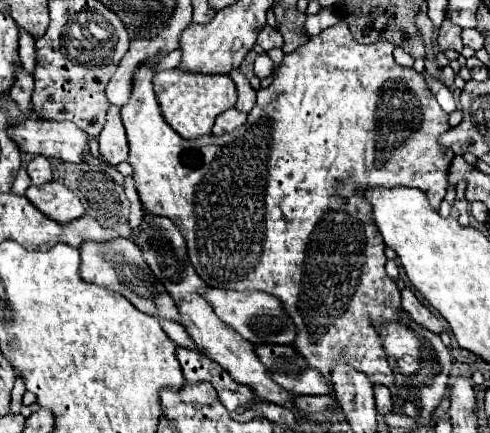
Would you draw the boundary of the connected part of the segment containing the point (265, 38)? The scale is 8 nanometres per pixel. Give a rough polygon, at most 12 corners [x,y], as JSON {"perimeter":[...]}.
{"perimeter":[[267,25],[259,33],[257,43],[265,51],[283,47],[283,37]]}

